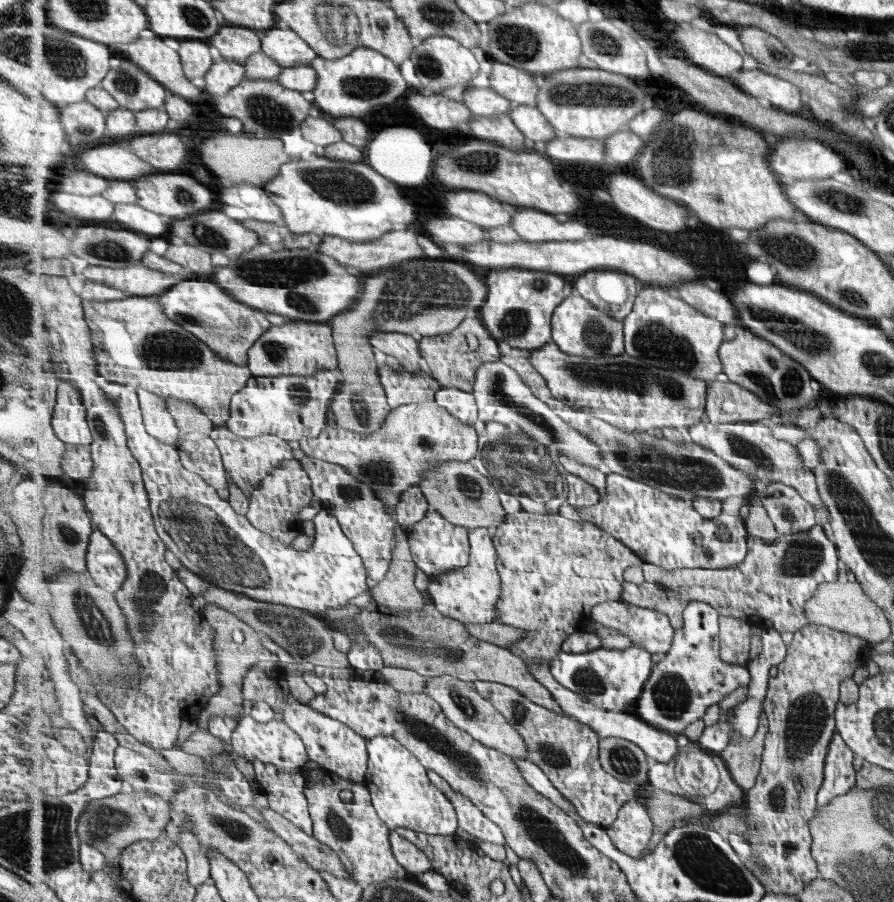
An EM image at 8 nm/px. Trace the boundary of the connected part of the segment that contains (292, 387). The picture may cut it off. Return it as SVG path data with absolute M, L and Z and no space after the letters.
M339 368L320 371L315 375L253 375L248 385L233 395L232 416L225 425L233 434L243 438L257 438L263 434L275 434L287 441L298 442L305 437L319 438L328 427L329 407L343 381L344 374Z

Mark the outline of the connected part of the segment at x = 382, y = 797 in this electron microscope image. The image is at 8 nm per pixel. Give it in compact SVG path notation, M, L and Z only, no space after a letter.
M380 735L368 742L368 776L364 784L372 793L372 801L391 831L406 828L425 834L455 835L460 827L456 806L444 791L431 782L428 769L407 747L395 738Z

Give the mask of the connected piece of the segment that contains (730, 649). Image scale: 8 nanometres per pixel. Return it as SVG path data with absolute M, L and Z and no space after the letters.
M720 616L721 654L725 662L748 666L751 655L753 624L746 620Z

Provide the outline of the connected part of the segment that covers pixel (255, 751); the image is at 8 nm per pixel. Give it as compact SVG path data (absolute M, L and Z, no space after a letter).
M250 714L245 715L236 724L236 729L232 735L231 745L234 750L247 761L263 761L271 763L285 771L303 771L305 762L309 760L308 748L304 740L300 738L296 730L293 730L281 716L269 722L257 722Z

